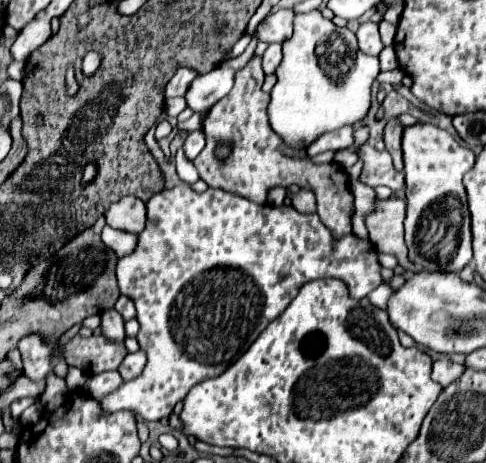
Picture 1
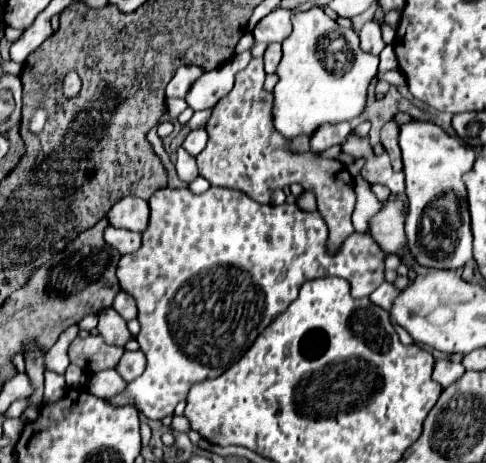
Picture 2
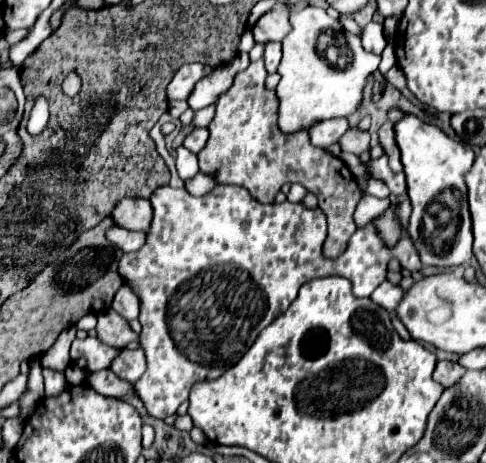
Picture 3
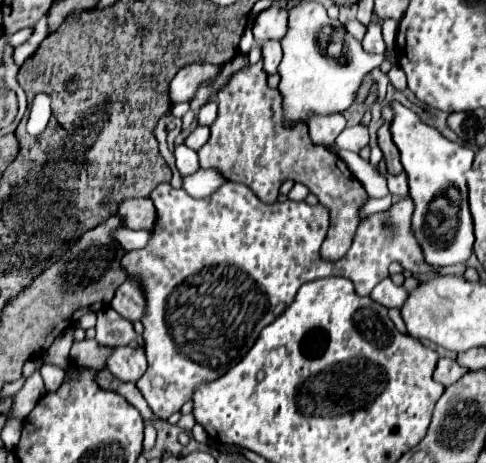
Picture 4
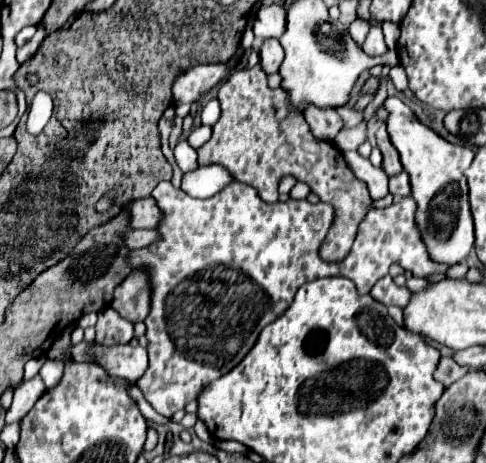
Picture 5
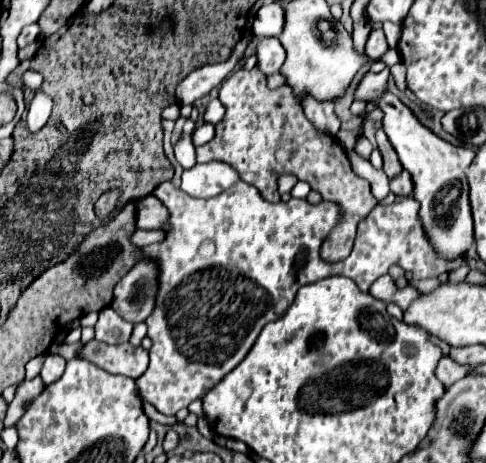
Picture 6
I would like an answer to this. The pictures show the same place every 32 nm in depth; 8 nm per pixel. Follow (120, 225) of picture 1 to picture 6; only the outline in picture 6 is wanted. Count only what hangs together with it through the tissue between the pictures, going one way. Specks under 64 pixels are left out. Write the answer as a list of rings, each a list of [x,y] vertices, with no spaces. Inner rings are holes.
[[[146,196],[136,202],[136,228],[158,230],[168,220],[168,210],[154,196]]]

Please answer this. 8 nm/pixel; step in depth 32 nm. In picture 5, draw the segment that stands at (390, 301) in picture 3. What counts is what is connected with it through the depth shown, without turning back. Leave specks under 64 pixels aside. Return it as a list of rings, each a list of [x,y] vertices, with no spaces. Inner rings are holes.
[[[386,275],[382,280],[378,280],[376,286],[370,292],[370,296],[374,300],[382,302],[384,306],[392,306],[394,304],[394,306],[400,306],[400,308],[404,308],[404,304],[408,304],[410,294],[412,294],[410,290],[396,286],[390,275]]]

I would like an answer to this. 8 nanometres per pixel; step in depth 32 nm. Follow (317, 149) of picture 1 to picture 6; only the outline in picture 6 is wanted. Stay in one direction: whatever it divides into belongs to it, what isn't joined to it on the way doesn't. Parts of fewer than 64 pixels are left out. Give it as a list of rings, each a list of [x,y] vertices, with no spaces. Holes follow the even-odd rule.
[[[304,98],[302,100],[302,108],[306,118],[312,122],[312,126],[318,132],[326,132],[328,136],[336,136],[340,130],[340,120],[334,112],[334,104],[332,102],[316,102],[312,98]]]

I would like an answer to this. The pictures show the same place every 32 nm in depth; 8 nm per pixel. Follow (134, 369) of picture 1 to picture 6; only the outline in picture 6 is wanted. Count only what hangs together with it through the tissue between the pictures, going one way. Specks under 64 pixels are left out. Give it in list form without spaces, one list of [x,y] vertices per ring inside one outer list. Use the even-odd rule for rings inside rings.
[[[92,340],[82,350],[82,356],[92,364],[98,364],[106,372],[128,376],[132,380],[140,378],[148,368],[148,352],[142,346],[132,346],[130,342],[110,346]]]

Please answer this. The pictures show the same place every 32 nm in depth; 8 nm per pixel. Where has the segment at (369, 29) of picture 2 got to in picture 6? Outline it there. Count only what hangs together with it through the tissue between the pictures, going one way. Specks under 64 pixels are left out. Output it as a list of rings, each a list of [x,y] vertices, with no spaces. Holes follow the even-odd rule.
[[[374,26],[370,36],[368,36],[368,42],[366,42],[366,48],[364,52],[370,56],[370,58],[380,58],[384,52],[388,50],[388,44],[386,44],[386,38],[384,38],[384,32],[380,26]]]

